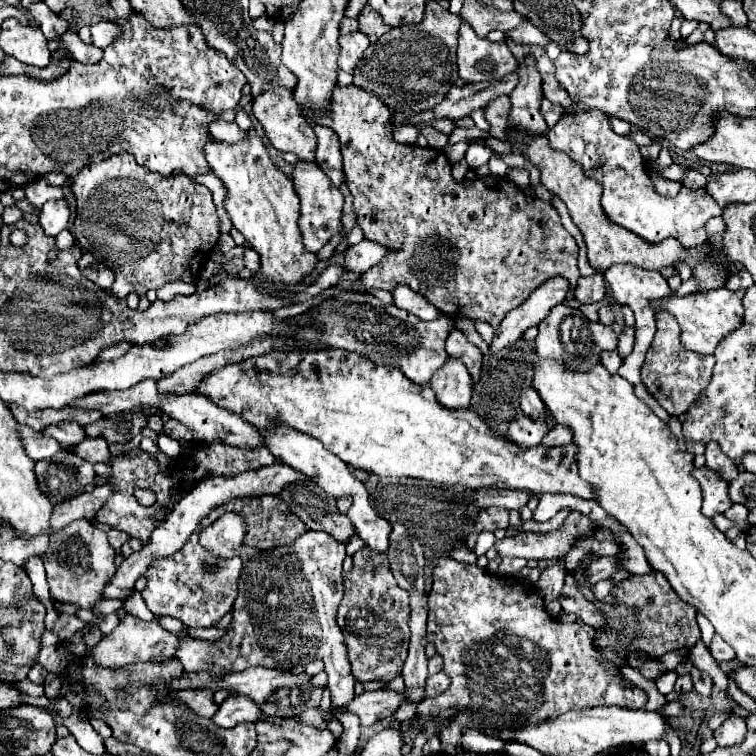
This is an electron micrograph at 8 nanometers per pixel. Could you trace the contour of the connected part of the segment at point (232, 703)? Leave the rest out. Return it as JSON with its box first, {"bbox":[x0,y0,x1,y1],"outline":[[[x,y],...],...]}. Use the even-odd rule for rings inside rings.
{"bbox":[213,695,261,727],"outline":[[[229,695],[217,709],[217,713],[213,715],[213,723],[219,727],[235,727],[239,723],[245,721],[259,721],[261,719],[261,711],[259,707],[251,701],[245,699],[245,695]]]}

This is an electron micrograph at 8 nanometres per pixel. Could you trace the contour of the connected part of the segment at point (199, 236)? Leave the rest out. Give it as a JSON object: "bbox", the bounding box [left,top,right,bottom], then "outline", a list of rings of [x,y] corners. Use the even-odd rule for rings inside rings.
{"bbox":[67,153,219,299],"outline":[[[117,153],[101,163],[85,165],[67,187],[73,191],[77,201],[75,239],[85,251],[97,255],[97,259],[115,271],[115,283],[111,287],[113,297],[125,299],[131,291],[145,295],[149,289],[159,289],[169,281],[199,281],[205,259],[219,239],[219,217],[215,213],[213,195],[205,185],[195,183],[185,175],[165,179],[163,175],[141,167],[133,155]]]}

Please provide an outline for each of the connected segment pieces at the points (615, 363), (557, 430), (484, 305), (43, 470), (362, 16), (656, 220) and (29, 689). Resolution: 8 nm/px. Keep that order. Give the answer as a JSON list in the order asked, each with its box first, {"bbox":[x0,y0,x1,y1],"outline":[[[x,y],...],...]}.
[{"bbox":[601,351,621,373],"outline":[[[603,351],[601,353],[601,363],[605,365],[605,369],[609,369],[609,373],[617,373],[617,369],[621,367],[621,357],[617,355],[617,351]]]},{"bbox":[541,425,571,447],"outline":[[[555,425],[549,433],[547,433],[541,443],[545,447],[557,447],[557,445],[569,445],[571,443],[571,431],[563,425]]]},{"bbox":[321,85,579,331],"outline":[[[349,85],[349,89],[339,89],[333,91],[333,115],[329,115],[329,119],[321,119],[321,125],[333,129],[341,141],[341,153],[343,153],[343,167],[345,167],[345,175],[347,175],[347,185],[349,185],[349,191],[353,195],[353,211],[357,215],[357,227],[363,231],[365,239],[369,241],[377,241],[385,247],[391,247],[391,255],[387,255],[377,267],[371,267],[363,277],[361,277],[361,283],[369,289],[369,287],[381,287],[381,289],[387,289],[391,291],[397,283],[405,283],[409,287],[413,287],[413,291],[419,291],[423,293],[441,313],[449,315],[449,317],[469,317],[469,319],[485,319],[489,321],[495,331],[497,331],[497,323],[501,323],[501,319],[515,307],[519,307],[521,303],[525,303],[529,299],[529,295],[541,287],[547,279],[551,277],[563,277],[569,281],[569,295],[567,299],[575,299],[575,283],[579,279],[579,269],[577,269],[577,243],[575,239],[569,235],[569,231],[561,225],[561,219],[559,219],[559,213],[557,209],[547,203],[547,201],[541,201],[537,197],[529,197],[521,191],[513,193],[515,189],[506,184],[505,178],[493,177],[488,175],[487,178],[477,178],[471,181],[471,183],[457,183],[453,181],[451,177],[451,163],[449,159],[445,157],[445,153],[439,153],[437,149],[431,149],[431,147],[417,147],[417,145],[401,145],[393,139],[393,131],[389,127],[389,117],[391,117],[391,111],[389,107],[385,105],[385,101],[375,95],[375,93],[369,93],[361,87],[355,87],[355,85]]]},{"bbox":[37,455,97,503],"outline":[[[69,455],[59,463],[55,457],[39,461],[37,477],[41,479],[41,487],[45,487],[49,499],[53,499],[53,503],[63,503],[83,493],[85,485],[95,483],[97,475],[91,463],[85,463],[85,459],[81,457]]]},{"bbox":[359,5,391,43],"outline":[[[365,5],[365,9],[359,13],[359,31],[363,31],[365,35],[369,35],[371,43],[377,43],[381,35],[385,35],[391,27],[383,23],[381,15],[377,11],[373,11],[373,7]]]},{"bbox":[549,111,723,247],"outline":[[[585,111],[585,113],[565,113],[559,123],[555,127],[549,129],[549,147],[553,147],[555,151],[563,151],[565,155],[569,155],[575,163],[579,163],[585,171],[587,177],[595,179],[599,185],[603,185],[603,195],[601,195],[601,207],[607,215],[609,221],[633,231],[635,235],[643,237],[645,241],[661,241],[665,237],[675,237],[681,241],[683,247],[697,247],[701,245],[705,239],[707,239],[707,233],[705,233],[705,223],[707,219],[711,217],[719,217],[723,213],[723,209],[709,197],[709,193],[705,189],[689,189],[689,187],[683,187],[679,191],[679,195],[675,199],[669,199],[669,197],[663,197],[655,191],[653,187],[653,181],[645,169],[645,159],[641,157],[639,153],[639,145],[631,139],[631,137],[623,137],[623,135],[617,135],[613,129],[611,129],[611,121],[607,115],[603,115],[601,111]]]},{"bbox":[14,679,44,696],"outline":[[[24,679],[23,681],[14,682],[23,693],[27,693],[27,695],[31,696],[41,696],[44,694],[43,685],[37,685],[29,681],[29,679]]]}]

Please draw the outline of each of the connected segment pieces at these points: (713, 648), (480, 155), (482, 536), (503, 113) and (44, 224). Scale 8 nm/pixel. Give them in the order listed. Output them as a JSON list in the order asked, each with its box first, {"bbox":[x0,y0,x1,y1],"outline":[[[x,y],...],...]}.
[{"bbox":[709,633,735,661],"outline":[[[715,633],[713,639],[711,639],[709,651],[711,651],[711,655],[713,655],[717,661],[733,661],[733,659],[735,659],[733,647],[729,647],[729,645],[721,639],[721,635],[717,635],[717,633]]]},{"bbox":[465,145,493,169],"outline":[[[469,145],[467,153],[465,153],[465,161],[469,163],[471,169],[477,169],[477,167],[485,165],[491,155],[493,155],[493,151],[485,145]]]},{"bbox":[475,532,496,556],"outline":[[[482,532],[479,534],[476,546],[475,554],[479,556],[485,555],[485,553],[494,546],[496,537],[493,532]]]},{"bbox":[485,95,515,141],"outline":[[[501,95],[485,107],[485,119],[489,121],[491,137],[497,137],[501,141],[515,141],[507,133],[507,115],[511,107],[509,95]]]},{"bbox":[39,199,69,237],"outline":[[[61,199],[61,201],[47,201],[41,207],[39,225],[45,231],[45,235],[57,237],[67,227],[67,221],[69,221],[69,207],[67,207],[65,199]]]}]

